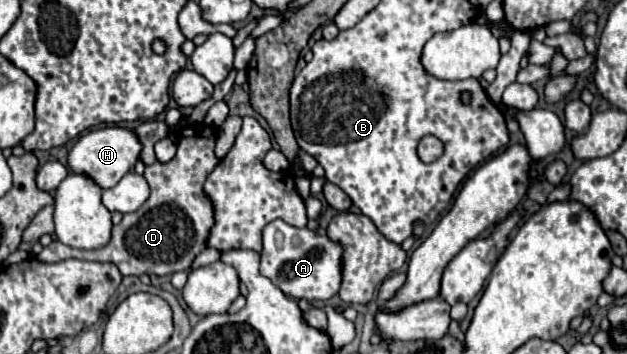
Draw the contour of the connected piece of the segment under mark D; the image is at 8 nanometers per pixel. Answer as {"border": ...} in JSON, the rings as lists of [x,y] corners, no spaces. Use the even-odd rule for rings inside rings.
{"border":[[[205,123],[189,125],[177,135],[177,155],[169,163],[155,163],[145,167],[145,179],[151,187],[151,197],[133,213],[125,213],[119,225],[113,225],[109,245],[93,251],[69,247],[57,239],[49,243],[39,255],[39,261],[57,263],[65,259],[85,259],[115,263],[121,275],[171,275],[175,271],[189,271],[193,259],[207,247],[207,235],[215,225],[215,209],[203,191],[207,175],[215,169],[217,129]]]}

